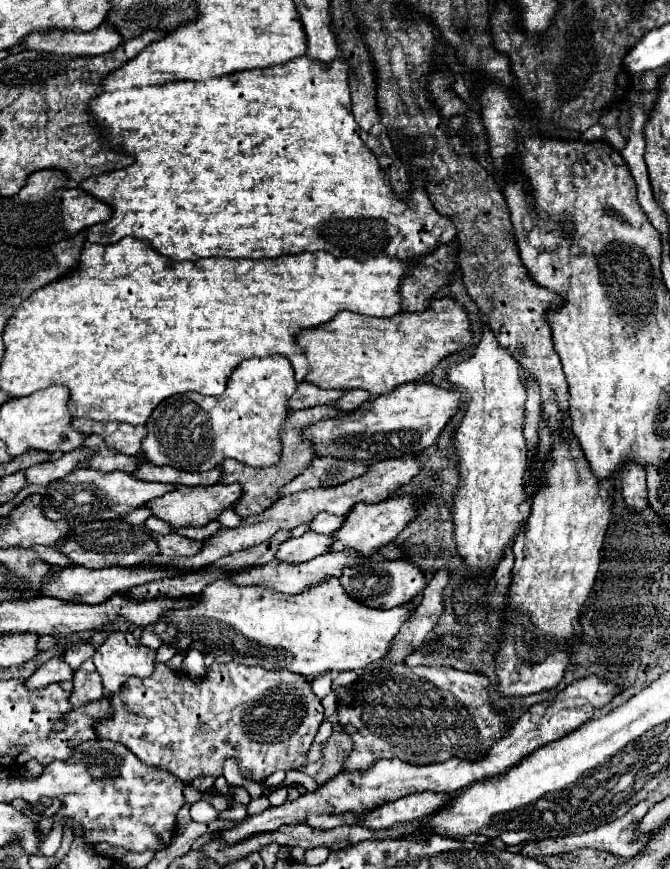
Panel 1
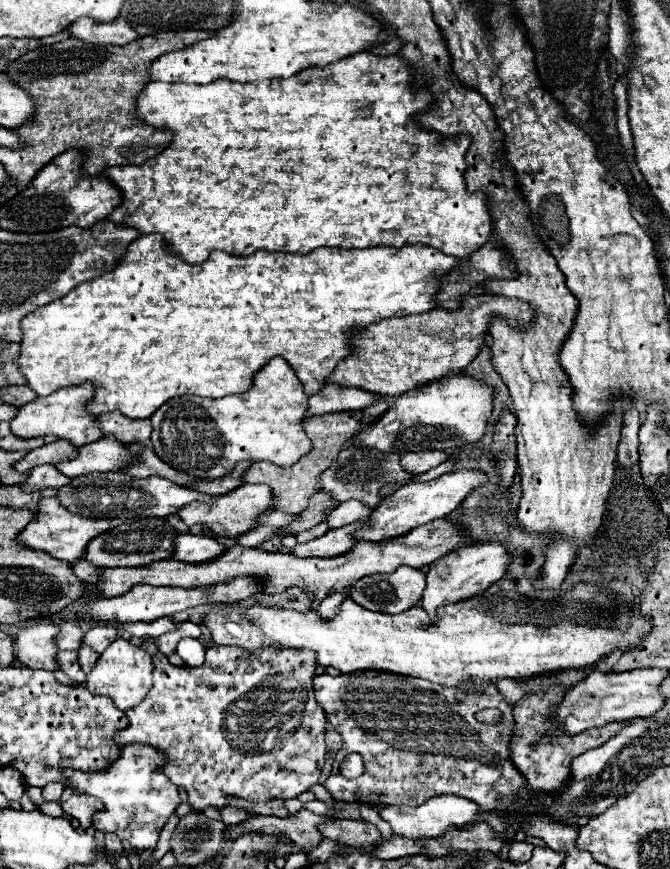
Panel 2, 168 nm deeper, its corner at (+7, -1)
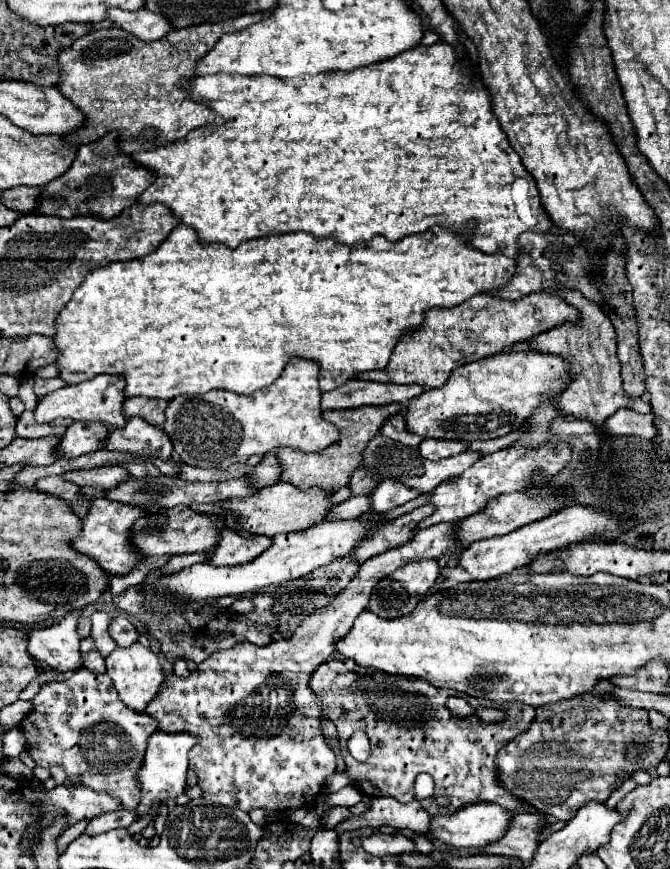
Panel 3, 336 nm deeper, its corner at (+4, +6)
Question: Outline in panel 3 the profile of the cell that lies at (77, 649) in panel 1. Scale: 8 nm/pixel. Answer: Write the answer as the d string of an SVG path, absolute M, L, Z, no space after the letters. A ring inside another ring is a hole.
M118 617L118 619L112 621L112 625L110 625L110 635L112 635L112 639L114 639L120 647L130 647L130 645L136 643L138 637L140 637L140 633L138 633L138 629L134 627L134 623L128 621L126 617Z

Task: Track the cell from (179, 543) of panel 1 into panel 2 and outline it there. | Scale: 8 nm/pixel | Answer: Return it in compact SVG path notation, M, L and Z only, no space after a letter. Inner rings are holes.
M191 532L179 534L175 536L173 544L175 544L173 558L181 562L191 562L191 564L213 560L225 552L225 546L205 532L203 534L191 534Z

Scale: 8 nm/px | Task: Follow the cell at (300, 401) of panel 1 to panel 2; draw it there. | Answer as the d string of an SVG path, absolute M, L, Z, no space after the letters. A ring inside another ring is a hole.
M325 384L317 394L309 396L307 416L321 416L327 412L345 412L345 410L363 410L379 398L381 396L369 394L359 388L341 388L335 384Z

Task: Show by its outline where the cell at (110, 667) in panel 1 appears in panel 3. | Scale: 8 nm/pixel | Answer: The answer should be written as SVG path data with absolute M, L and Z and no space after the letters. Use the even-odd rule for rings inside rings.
M134 643L132 647L118 647L116 651L112 651L106 657L106 673L112 677L114 687L120 695L120 699L134 711L144 711L144 707L148 707L148 703L160 693L160 687L164 683L164 673L160 667L158 657L144 645Z

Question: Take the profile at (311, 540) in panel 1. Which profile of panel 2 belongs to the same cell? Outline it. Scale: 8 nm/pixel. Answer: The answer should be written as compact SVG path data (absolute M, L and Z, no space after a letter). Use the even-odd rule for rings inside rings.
M355 522L343 528L335 528L329 530L327 534L323 534L321 538L309 540L305 544L295 544L295 548L291 548L289 554L301 556L301 558L309 558L309 556L319 556L319 558L333 558L339 554L345 554L351 550L351 546L355 544L353 540L353 532L357 528L365 526L365 522Z

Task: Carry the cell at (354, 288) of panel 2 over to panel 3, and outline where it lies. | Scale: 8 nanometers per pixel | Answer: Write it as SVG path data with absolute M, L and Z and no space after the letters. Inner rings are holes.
M470 221L468 229L458 233L454 229L436 225L420 235L408 235L398 243L392 243L384 237L376 237L376 247L370 241L346 245L346 243L340 243L332 237L316 239L314 235L308 235L304 231L296 231L296 233L250 239L250 241L240 243L238 249L230 249L222 243L208 243L208 245L200 243L196 229L182 223L168 235L168 239L156 251L148 253L142 259L132 259L126 263L110 263L108 267L94 269L86 277L86 281L74 291L72 299L62 309L62 313L58 315L58 321L56 321L58 333L56 333L54 341L56 341L56 347L60 349L60 357L56 361L60 367L60 379L64 379L68 385L76 385L76 383L92 379L94 375L100 375L100 373L122 375L122 377L126 377L126 383L128 383L124 389L126 397L144 395L144 397L154 397L154 399L174 399L176 395L208 393L212 389L224 389L224 391L232 391L232 393L240 393L240 395L250 395L250 393L274 383L292 357L302 357L302 359L312 359L312 361L320 363L320 387L322 387L322 391L332 391L364 371L384 369L388 365L390 355L392 355L396 343L400 341L400 337L404 333L410 333L410 331L416 331L418 327L422 327L424 313L428 309L456 307L474 295L490 293L490 291L496 291L496 289L502 289L504 285L508 285L512 275L516 273L516 261L508 259L500 253L488 255L488 253L482 253L480 249L472 247L468 235L472 235L474 227L476 227L476 221Z

